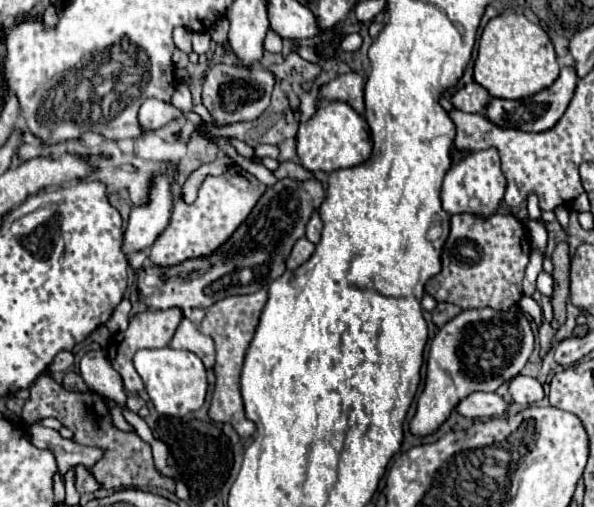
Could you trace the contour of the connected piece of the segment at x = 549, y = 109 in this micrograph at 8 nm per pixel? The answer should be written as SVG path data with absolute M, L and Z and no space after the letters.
M563 67L561 75L557 77L557 81L549 89L543 89L543 91L531 95L531 97L517 99L517 101L491 99L489 105L487 105L487 109L485 109L485 117L489 117L489 121L493 121L495 125L501 125L501 127L513 127L513 129L533 131L533 133L547 131L565 113L565 109L567 109L567 105L569 105L569 101L573 97L575 87L577 87L577 71L575 71L575 67Z

